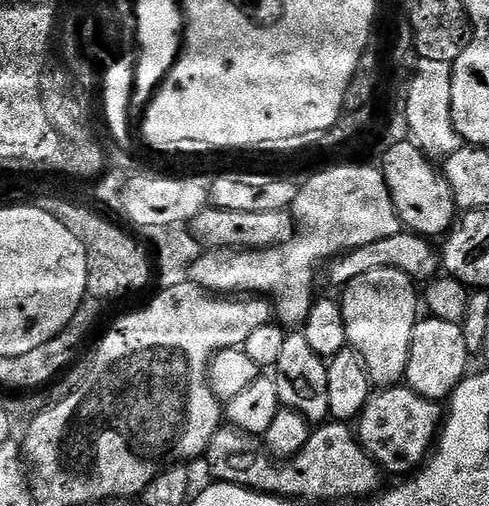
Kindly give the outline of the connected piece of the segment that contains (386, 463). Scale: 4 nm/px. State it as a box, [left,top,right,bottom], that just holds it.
[354,384,442,476]

